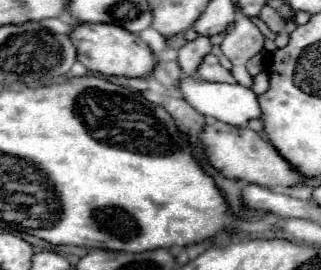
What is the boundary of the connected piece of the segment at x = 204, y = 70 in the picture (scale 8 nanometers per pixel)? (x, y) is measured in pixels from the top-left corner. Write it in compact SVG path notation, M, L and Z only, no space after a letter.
M208 54L202 64L198 66L198 72L196 72L198 78L206 80L206 82L236 82L234 76L230 74L230 70L222 68L222 64L218 62L218 58L214 54Z

